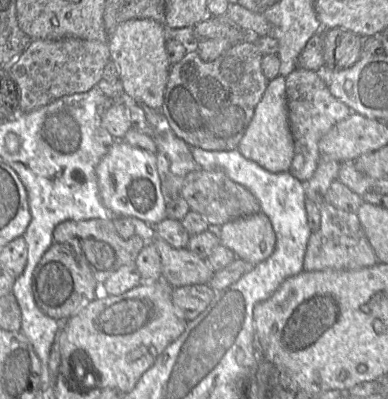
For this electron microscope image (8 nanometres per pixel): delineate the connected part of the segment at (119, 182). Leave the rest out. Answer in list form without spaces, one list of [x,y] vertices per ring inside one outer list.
[[[116,140],[96,167],[96,175],[100,199],[116,217],[136,217],[152,226],[166,218],[155,154]]]

